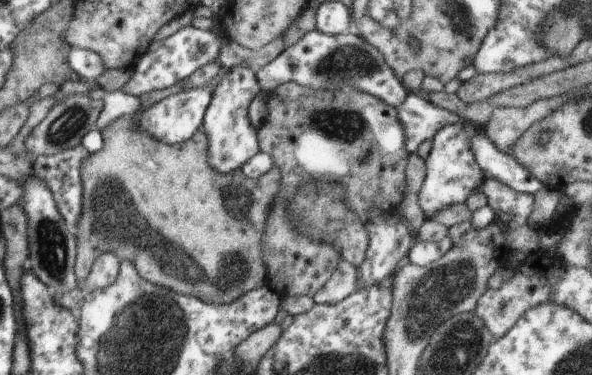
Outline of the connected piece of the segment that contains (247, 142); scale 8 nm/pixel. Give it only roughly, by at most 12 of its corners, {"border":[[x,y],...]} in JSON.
{"border":[[241,64],[213,85],[202,117],[208,164],[240,169],[258,148],[249,104],[261,89]]}

